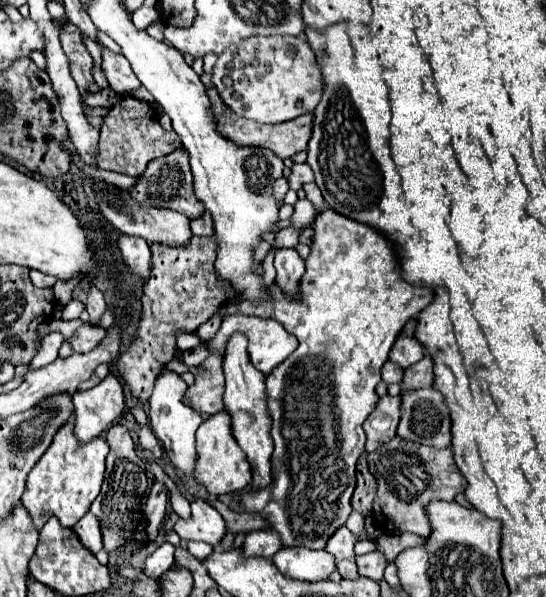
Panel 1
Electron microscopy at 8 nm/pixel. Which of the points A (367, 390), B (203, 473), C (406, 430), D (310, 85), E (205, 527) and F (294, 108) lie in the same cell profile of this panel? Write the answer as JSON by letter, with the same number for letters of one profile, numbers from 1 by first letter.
{"A":1,"B":2,"C":3,"D":4,"E":5,"F":4}

